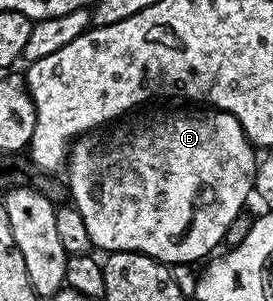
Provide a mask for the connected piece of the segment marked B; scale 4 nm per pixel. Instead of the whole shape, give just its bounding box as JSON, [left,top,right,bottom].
[65,107,257,267]

